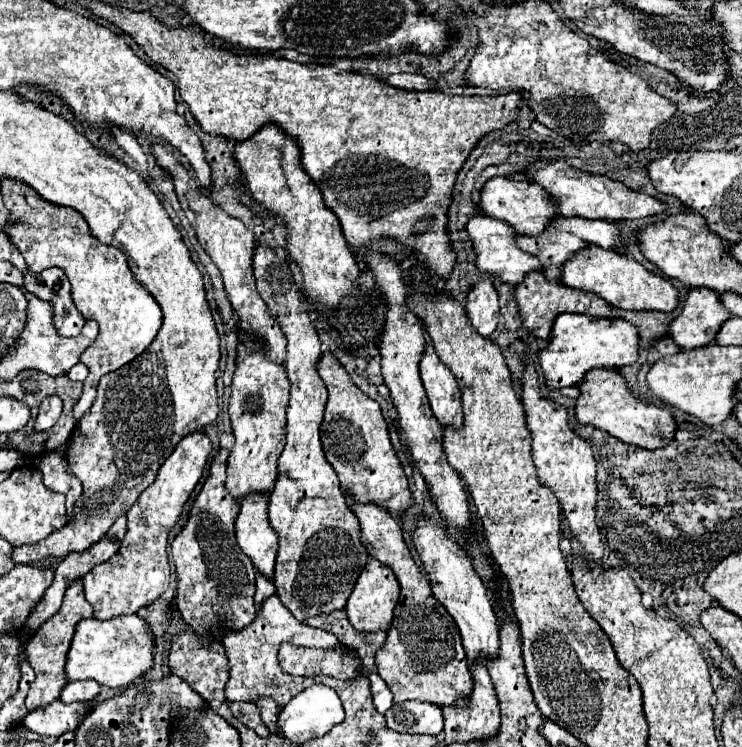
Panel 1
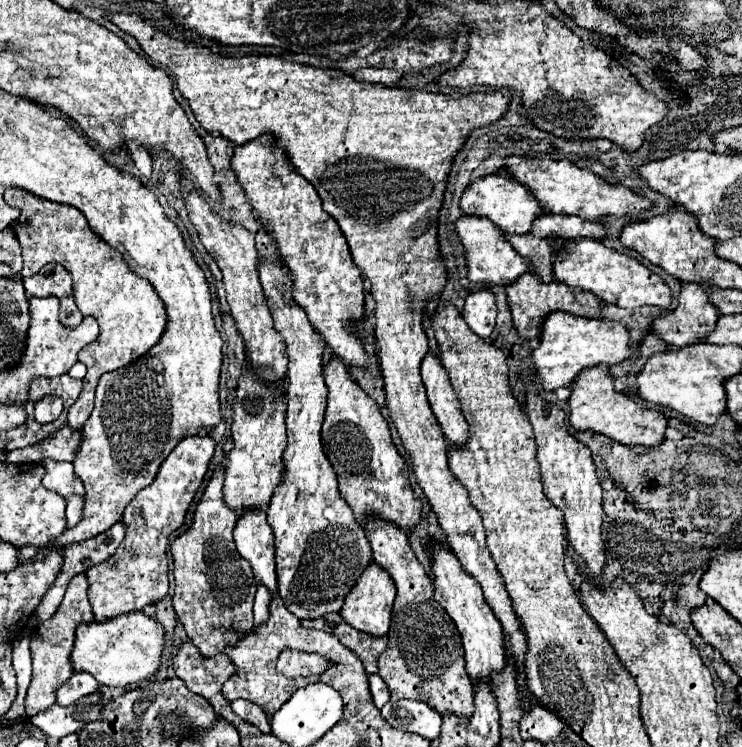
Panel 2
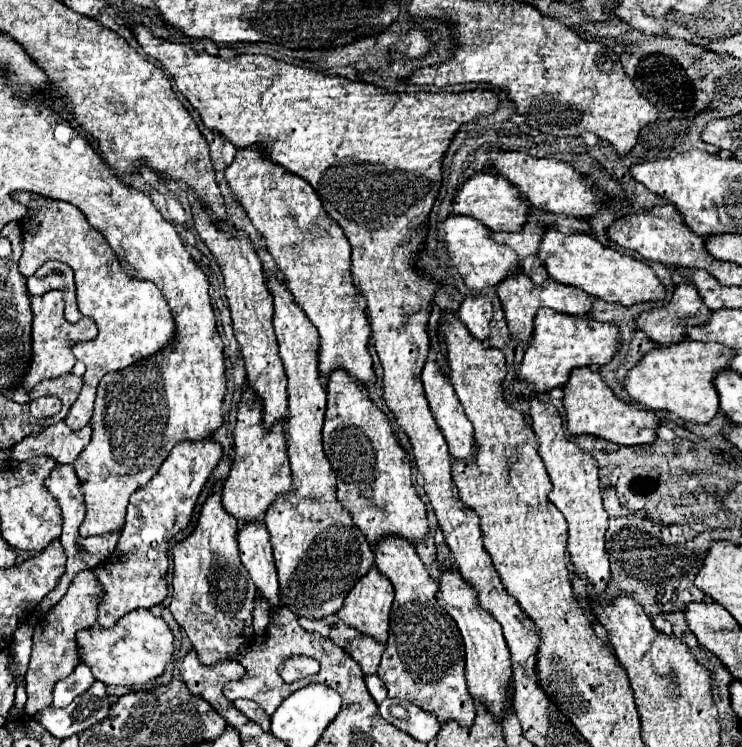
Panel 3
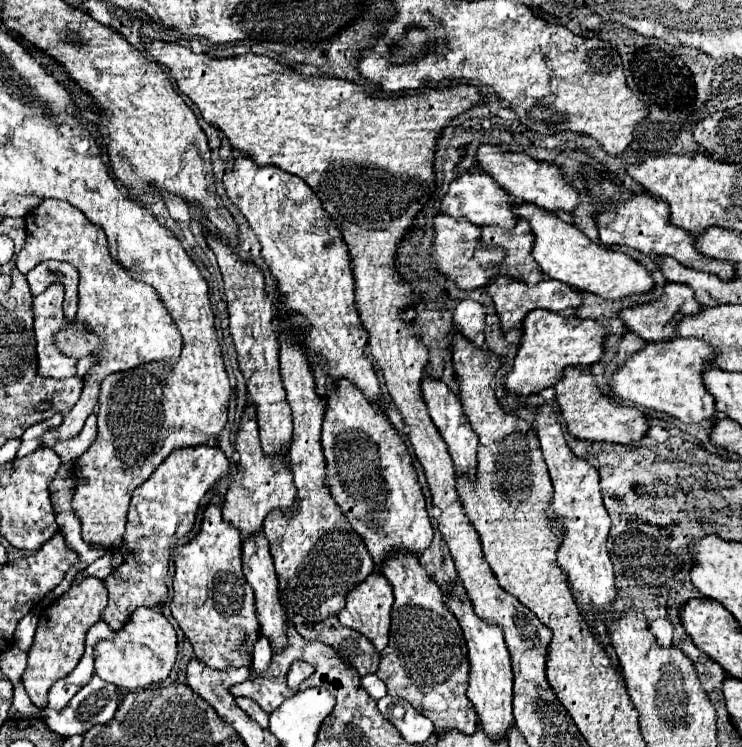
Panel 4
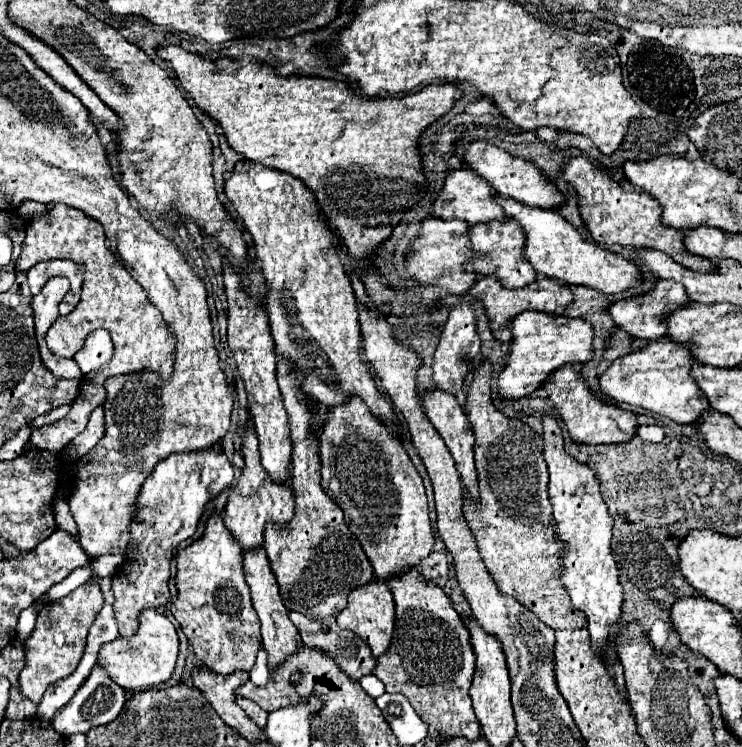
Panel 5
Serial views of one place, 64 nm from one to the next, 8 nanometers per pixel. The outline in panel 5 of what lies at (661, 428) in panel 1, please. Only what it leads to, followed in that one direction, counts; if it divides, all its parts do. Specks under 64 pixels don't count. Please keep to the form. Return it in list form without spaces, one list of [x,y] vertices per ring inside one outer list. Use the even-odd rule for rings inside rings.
[[[562,366],[558,370],[554,370],[548,380],[542,384],[542,388],[548,392],[548,398],[554,402],[554,408],[558,410],[560,418],[564,420],[570,438],[576,444],[590,444],[590,446],[598,446],[598,444],[620,444],[620,442],[628,442],[634,436],[636,430],[636,414],[632,414],[630,410],[622,410],[618,406],[610,406],[606,402],[600,402],[584,384],[582,376],[570,366]]]

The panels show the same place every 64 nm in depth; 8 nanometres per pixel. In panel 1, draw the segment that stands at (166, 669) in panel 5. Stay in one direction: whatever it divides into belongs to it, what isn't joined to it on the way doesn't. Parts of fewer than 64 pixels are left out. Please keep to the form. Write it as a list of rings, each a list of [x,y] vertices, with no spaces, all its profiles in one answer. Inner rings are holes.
[[[138,614],[130,616],[116,616],[110,620],[82,620],[76,626],[76,634],[68,652],[66,660],[66,674],[68,682],[92,678],[102,686],[122,688],[130,686],[136,678],[144,676],[154,666],[154,648],[156,638],[144,618]]]

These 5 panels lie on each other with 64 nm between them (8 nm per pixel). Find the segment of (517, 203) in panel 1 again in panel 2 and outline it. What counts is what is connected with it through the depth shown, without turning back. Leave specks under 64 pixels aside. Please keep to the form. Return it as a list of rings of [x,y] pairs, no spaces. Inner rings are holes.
[[[490,174],[476,178],[462,194],[460,198],[460,208],[464,214],[472,214],[478,218],[488,218],[494,222],[502,232],[506,234],[524,234],[530,232],[532,220],[542,214],[542,208],[534,200],[534,196],[514,178],[508,178],[504,174]]]

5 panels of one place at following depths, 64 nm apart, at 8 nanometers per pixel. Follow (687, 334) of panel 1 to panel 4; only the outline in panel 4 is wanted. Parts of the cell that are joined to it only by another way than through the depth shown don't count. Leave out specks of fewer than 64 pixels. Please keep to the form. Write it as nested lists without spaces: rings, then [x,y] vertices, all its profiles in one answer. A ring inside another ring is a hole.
[[[666,282],[664,288],[662,288],[662,296],[658,300],[648,302],[648,304],[636,304],[632,308],[624,308],[624,310],[618,312],[618,318],[624,322],[624,326],[630,332],[638,334],[646,342],[660,342],[660,340],[674,338],[676,318],[680,320],[680,316],[684,316],[688,312],[698,312],[698,310],[700,310],[700,304],[694,300],[694,292],[686,284]]]

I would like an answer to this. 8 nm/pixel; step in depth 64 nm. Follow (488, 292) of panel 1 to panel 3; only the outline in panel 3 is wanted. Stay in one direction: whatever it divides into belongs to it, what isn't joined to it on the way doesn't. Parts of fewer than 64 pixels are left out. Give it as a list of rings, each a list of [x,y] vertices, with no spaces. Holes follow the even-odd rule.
[[[468,296],[460,304],[460,310],[456,316],[470,330],[474,338],[484,340],[488,336],[488,324],[492,318],[492,302],[488,296],[480,296],[480,298]]]

